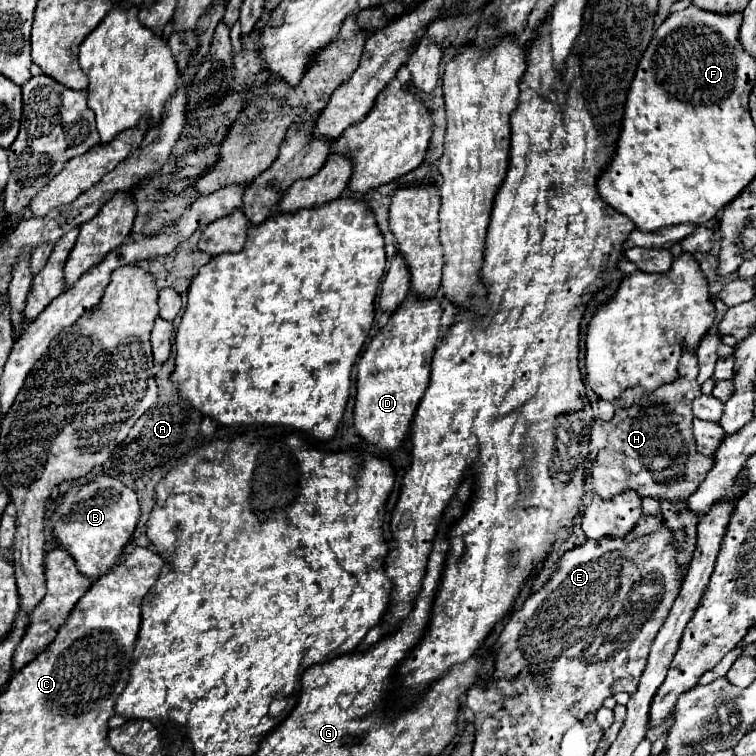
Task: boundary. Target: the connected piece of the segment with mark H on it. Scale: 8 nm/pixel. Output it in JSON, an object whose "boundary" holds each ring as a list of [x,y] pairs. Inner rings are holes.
{"boundary":[[[694,352],[682,354],[678,374],[678,380],[660,386],[650,398],[642,398],[638,404],[630,406],[630,410],[618,410],[618,404],[614,404],[614,418],[602,424],[608,434],[608,444],[588,466],[592,492],[602,500],[634,490],[640,498],[650,496],[654,500],[686,502],[714,466],[712,456],[698,454],[692,436],[692,400],[702,396],[700,384],[696,382],[698,360]],[[654,460],[662,460],[664,466],[652,466],[650,462]],[[672,468],[680,468],[682,474],[672,476]]]}

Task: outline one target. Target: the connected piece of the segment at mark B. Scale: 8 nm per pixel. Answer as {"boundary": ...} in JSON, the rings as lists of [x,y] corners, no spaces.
{"boundary":[[[96,476],[90,484],[72,488],[68,494],[64,494],[52,516],[52,530],[56,542],[62,542],[62,546],[70,550],[82,574],[94,578],[106,574],[106,570],[120,562],[126,544],[130,544],[134,536],[138,516],[140,504],[134,490],[110,476]]]}

